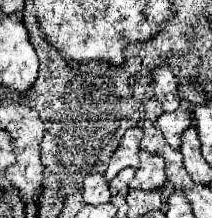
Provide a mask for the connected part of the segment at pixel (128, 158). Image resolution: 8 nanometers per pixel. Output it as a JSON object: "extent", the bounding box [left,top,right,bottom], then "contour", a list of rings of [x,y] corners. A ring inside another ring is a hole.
{"extent":[103,127,143,181],"contour":[[[131,127],[125,131],[117,151],[111,157],[109,169],[103,175],[107,181],[111,181],[125,167],[139,167],[139,141],[141,141],[141,137],[143,137],[143,131],[139,127]]]}

